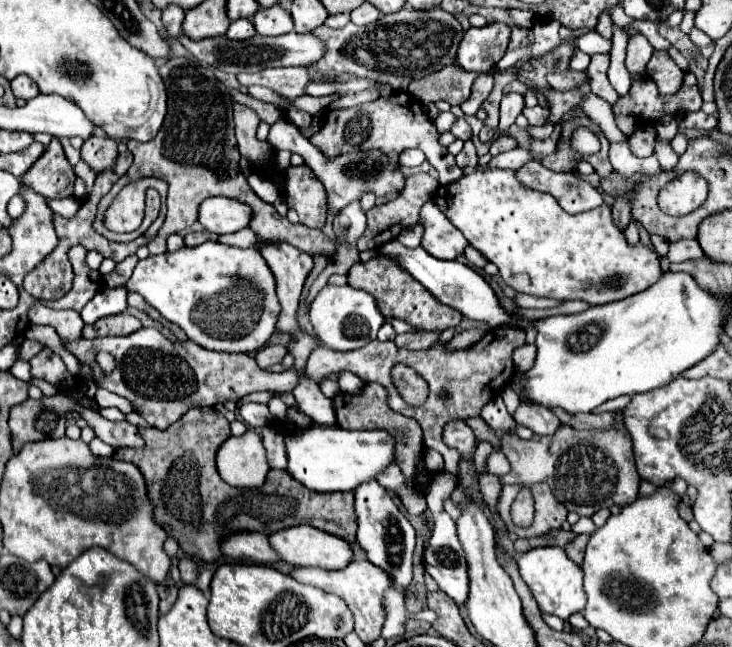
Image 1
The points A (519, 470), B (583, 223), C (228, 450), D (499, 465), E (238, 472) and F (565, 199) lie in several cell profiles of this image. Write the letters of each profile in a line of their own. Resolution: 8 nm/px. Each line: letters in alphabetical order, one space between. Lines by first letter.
A
B
C E
D
F

